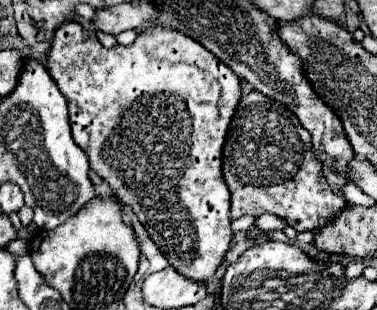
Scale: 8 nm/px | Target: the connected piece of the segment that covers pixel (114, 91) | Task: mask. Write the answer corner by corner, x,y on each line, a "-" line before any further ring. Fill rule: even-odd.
65,20
57,26
45,68
67,98
73,140
87,154
91,170
113,188
113,194
121,198
123,204
129,204
135,210
151,240
169,260
169,266
199,284
215,282
231,242
229,192
221,176
221,148
231,114
241,100
239,76
199,42
173,28
159,24
149,26
131,46
117,44
115,48
105,48
93,32
85,30
75,20
-
215,80
221,84
221,96
225,98
223,106
-
147,86
159,88
159,92
151,94
147,92

